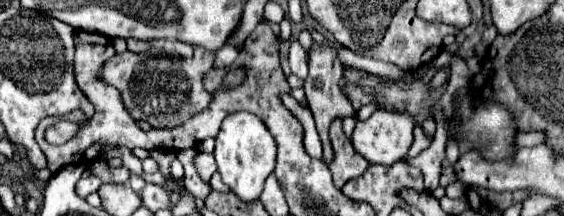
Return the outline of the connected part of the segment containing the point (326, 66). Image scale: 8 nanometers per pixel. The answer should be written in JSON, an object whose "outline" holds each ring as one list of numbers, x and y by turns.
{"outline":[[325,43,323,47,313,47,311,51,311,59,309,59,309,75,305,79,305,97,307,97,307,107,311,109,315,123,317,123,317,131,323,143,323,161,329,165,333,161,333,147,331,147,331,139,329,139,329,125,335,117,339,117,341,113,355,113,351,101,341,93,339,89,339,79,343,75,343,67,339,63,339,59,335,57,335,53,329,49,329,45]]}

